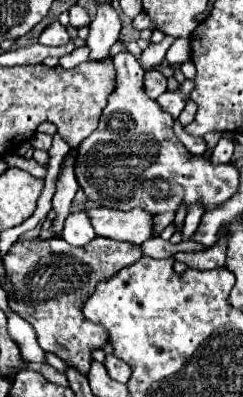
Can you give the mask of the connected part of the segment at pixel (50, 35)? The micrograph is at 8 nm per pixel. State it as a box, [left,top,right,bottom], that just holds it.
[38,21,70,47]

